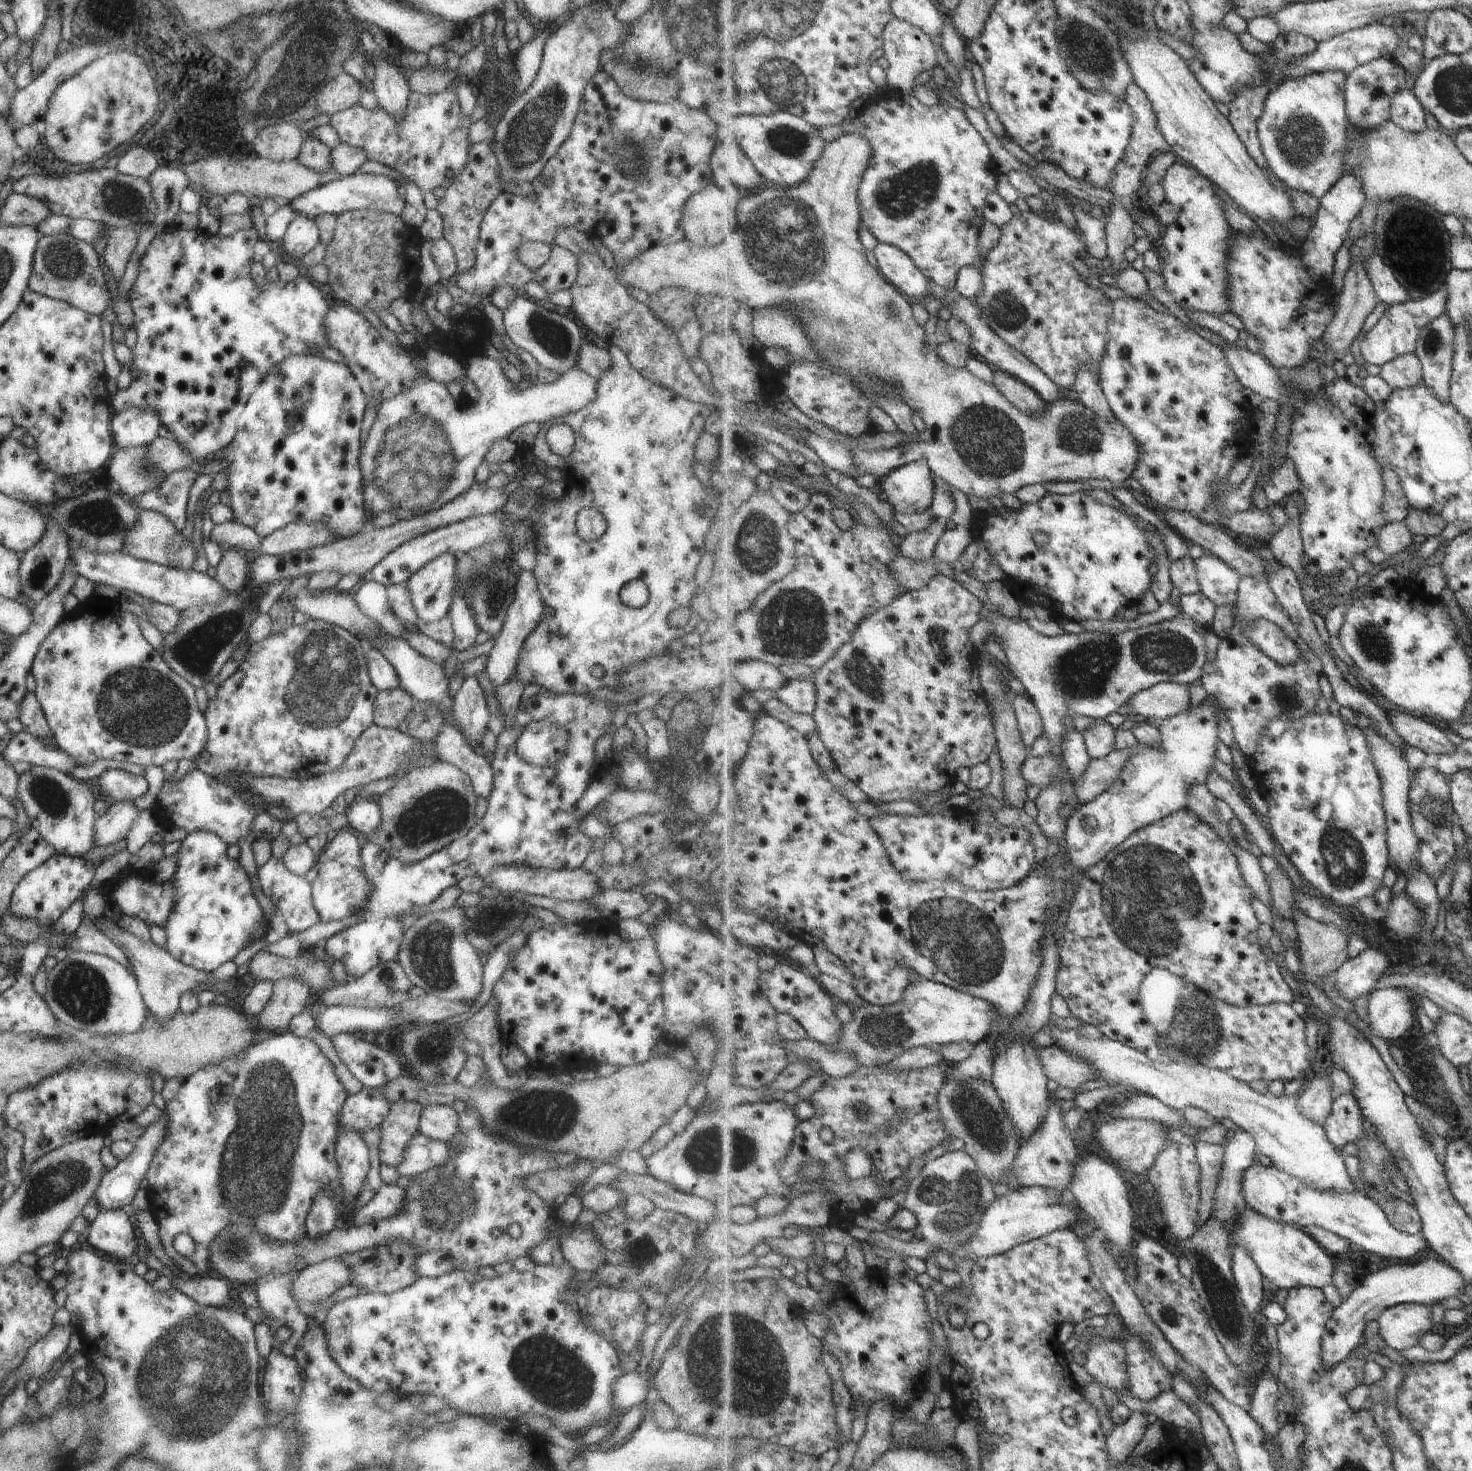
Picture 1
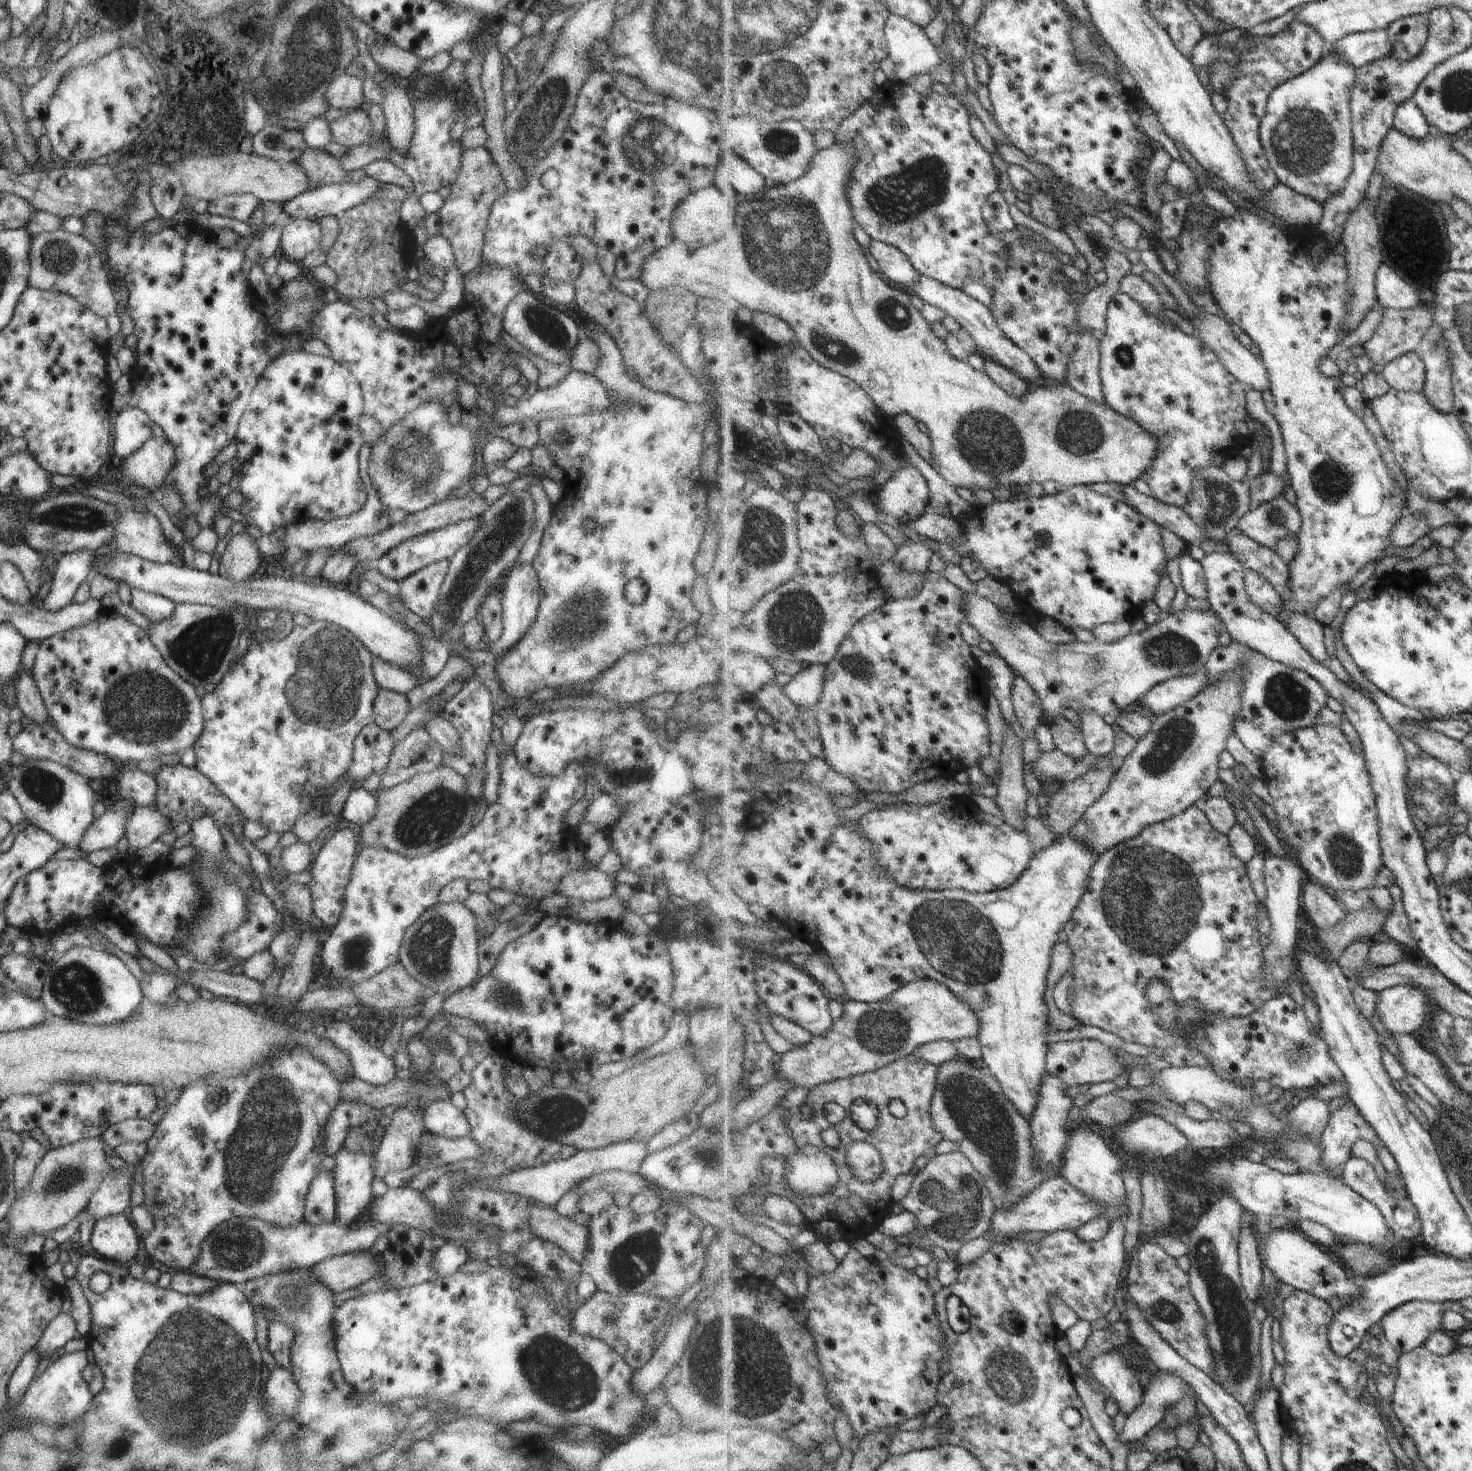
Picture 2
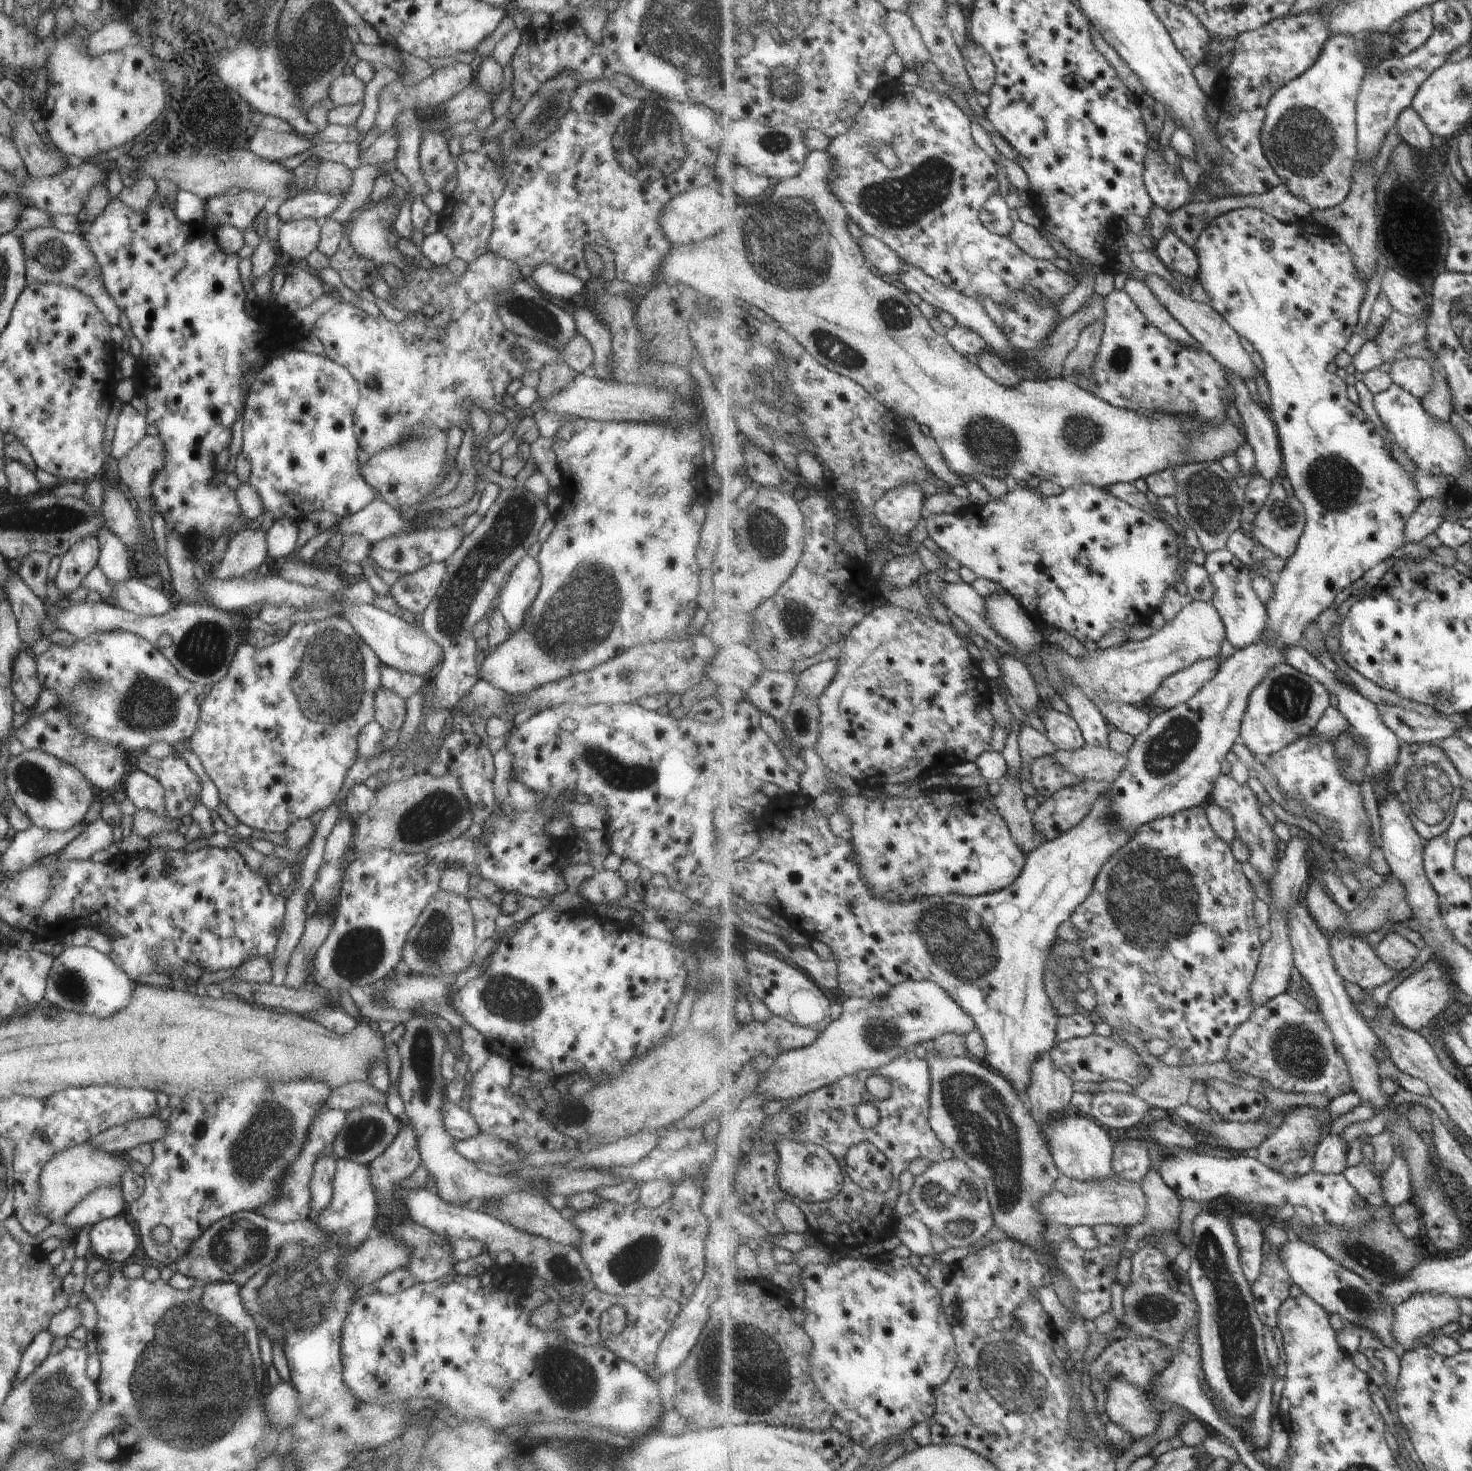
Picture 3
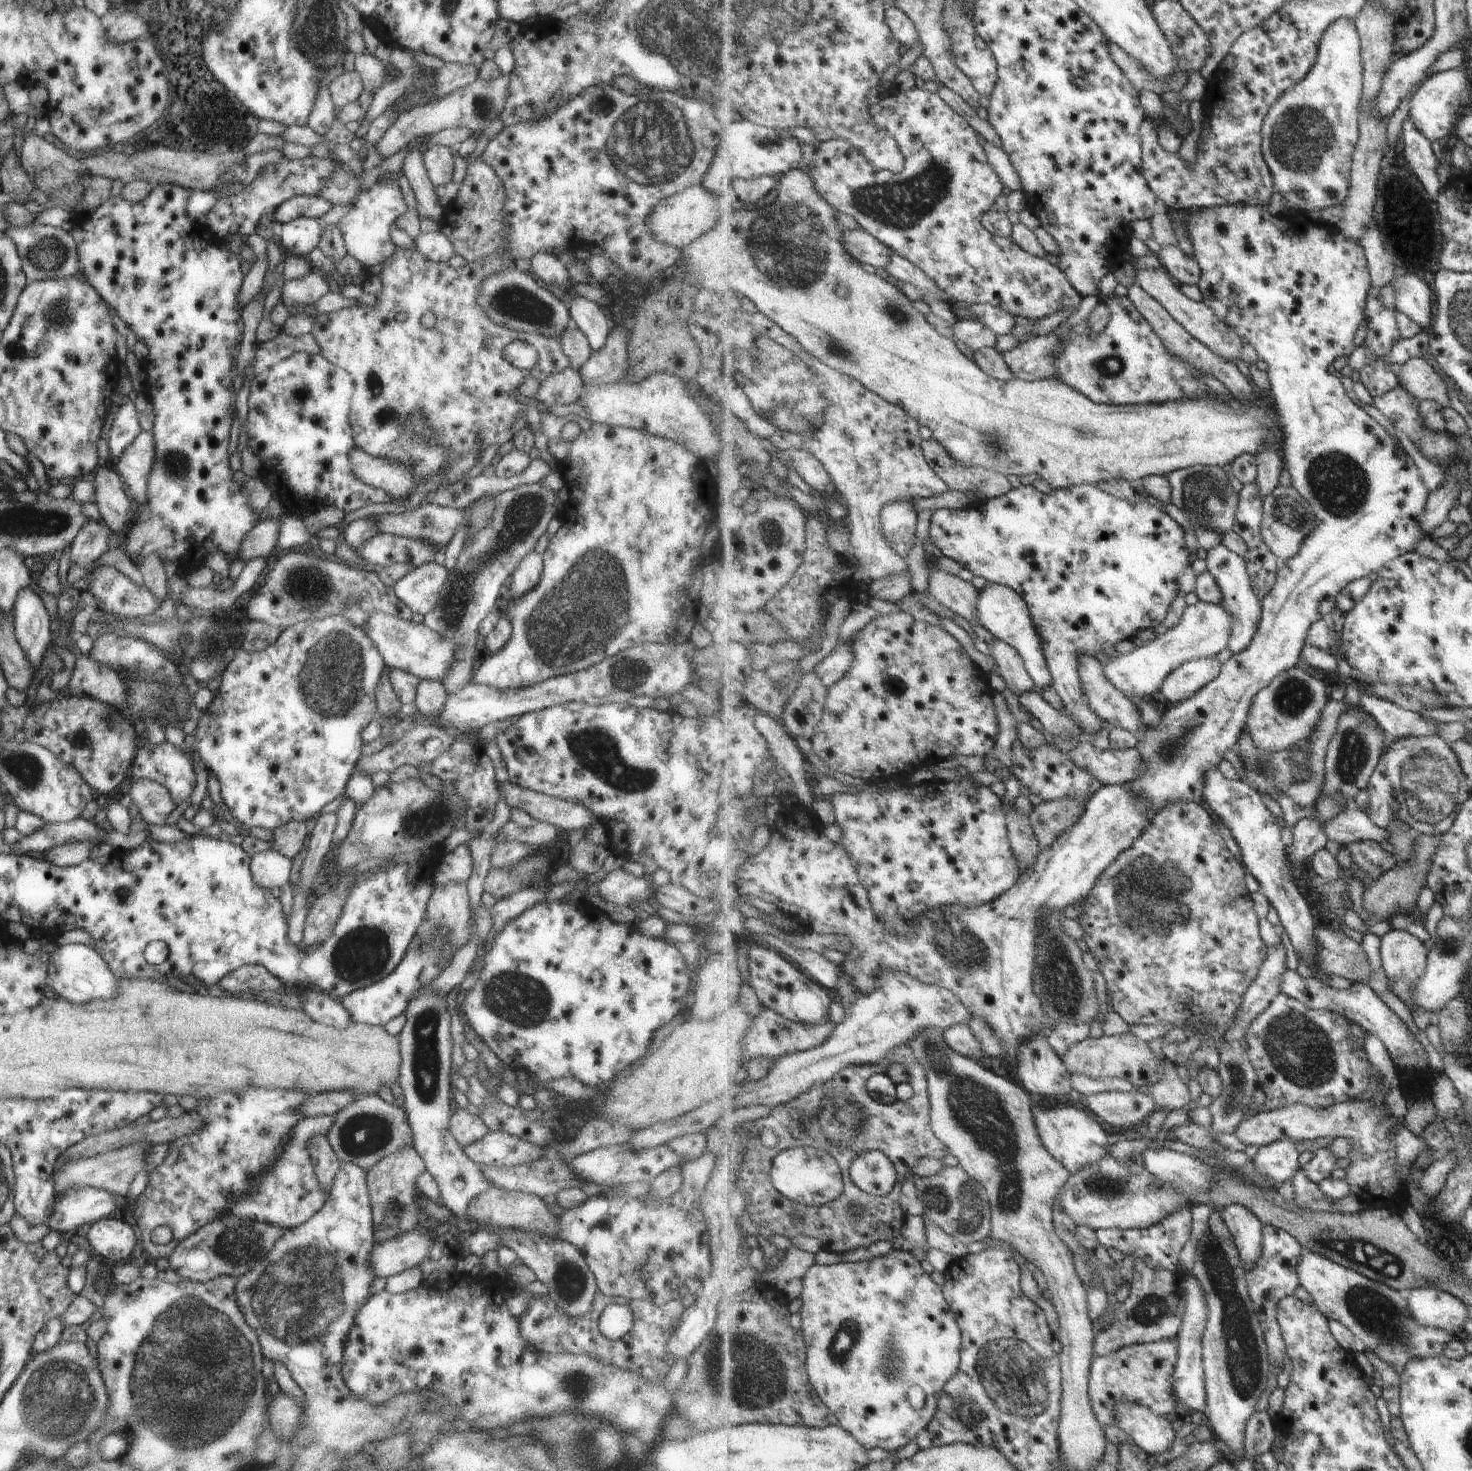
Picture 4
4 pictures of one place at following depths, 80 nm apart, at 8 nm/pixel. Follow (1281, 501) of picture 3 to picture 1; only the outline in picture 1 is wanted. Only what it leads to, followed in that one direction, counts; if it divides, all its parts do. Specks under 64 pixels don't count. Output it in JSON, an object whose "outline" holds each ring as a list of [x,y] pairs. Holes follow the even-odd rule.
{"outline":[[[1270,502],[1265,509],[1251,508],[1237,512],[1223,526],[1229,534],[1262,538],[1268,544],[1289,521],[1286,508],[1281,503]]]}

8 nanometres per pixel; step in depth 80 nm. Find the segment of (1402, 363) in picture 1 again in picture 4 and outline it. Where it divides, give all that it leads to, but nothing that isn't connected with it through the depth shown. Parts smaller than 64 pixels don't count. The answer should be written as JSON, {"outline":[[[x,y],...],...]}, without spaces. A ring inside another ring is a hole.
{"outline":[[[1423,357],[1409,359],[1401,365],[1399,382],[1419,401],[1435,400],[1444,408],[1451,406],[1445,382]]]}

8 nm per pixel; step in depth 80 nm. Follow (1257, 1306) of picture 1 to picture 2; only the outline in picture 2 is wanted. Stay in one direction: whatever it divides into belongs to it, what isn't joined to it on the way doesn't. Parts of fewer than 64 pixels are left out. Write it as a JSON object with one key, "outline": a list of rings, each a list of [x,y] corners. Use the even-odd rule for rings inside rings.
{"outline":[[[1245,1226],[1239,1242],[1239,1272],[1241,1286],[1253,1304],[1259,1302],[1263,1286],[1263,1260],[1257,1244],[1259,1240],[1253,1228]]]}

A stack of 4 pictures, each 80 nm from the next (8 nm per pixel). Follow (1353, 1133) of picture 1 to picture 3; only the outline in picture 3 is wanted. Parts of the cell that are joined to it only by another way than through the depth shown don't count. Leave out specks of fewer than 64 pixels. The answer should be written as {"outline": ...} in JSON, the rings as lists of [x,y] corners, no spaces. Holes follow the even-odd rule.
{"outline":[[[1339,1132],[1338,1134],[1327,1134],[1320,1144],[1313,1149],[1314,1163],[1312,1170],[1320,1174],[1342,1175],[1347,1169],[1347,1153],[1350,1146],[1345,1146],[1341,1141],[1341,1135],[1343,1135],[1343,1132]]]}

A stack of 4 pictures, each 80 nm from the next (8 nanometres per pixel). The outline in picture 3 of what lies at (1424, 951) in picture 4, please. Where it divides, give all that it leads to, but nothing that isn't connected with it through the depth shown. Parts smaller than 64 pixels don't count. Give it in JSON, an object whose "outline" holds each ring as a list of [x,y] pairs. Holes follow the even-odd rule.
{"outline":[[[1390,932],[1375,946],[1378,958],[1393,970],[1408,970],[1413,966],[1415,958],[1419,956],[1419,948],[1413,946],[1405,936],[1399,932]]]}

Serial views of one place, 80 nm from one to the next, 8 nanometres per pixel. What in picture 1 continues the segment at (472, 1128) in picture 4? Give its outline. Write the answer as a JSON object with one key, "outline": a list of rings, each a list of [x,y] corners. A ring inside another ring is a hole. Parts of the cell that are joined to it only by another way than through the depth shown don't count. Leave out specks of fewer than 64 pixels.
{"outline":[[[451,1105],[422,1106],[419,1120],[418,1132],[440,1141],[449,1141],[458,1130],[458,1114]]]}

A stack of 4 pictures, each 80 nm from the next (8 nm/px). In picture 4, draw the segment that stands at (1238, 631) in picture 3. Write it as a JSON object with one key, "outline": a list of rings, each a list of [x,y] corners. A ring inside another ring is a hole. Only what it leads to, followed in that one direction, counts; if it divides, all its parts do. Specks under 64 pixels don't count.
{"outline":[[[1224,545],[1217,546],[1217,548],[1208,552],[1206,556],[1207,571],[1215,578],[1215,582],[1219,584],[1221,592],[1223,592],[1223,600],[1221,606],[1233,616],[1233,629],[1231,630],[1231,639],[1229,640],[1229,650],[1233,654],[1238,654],[1246,650],[1251,644],[1259,624],[1263,616],[1263,608],[1253,584],[1247,571],[1247,566],[1244,558],[1235,554],[1226,548]]]}

